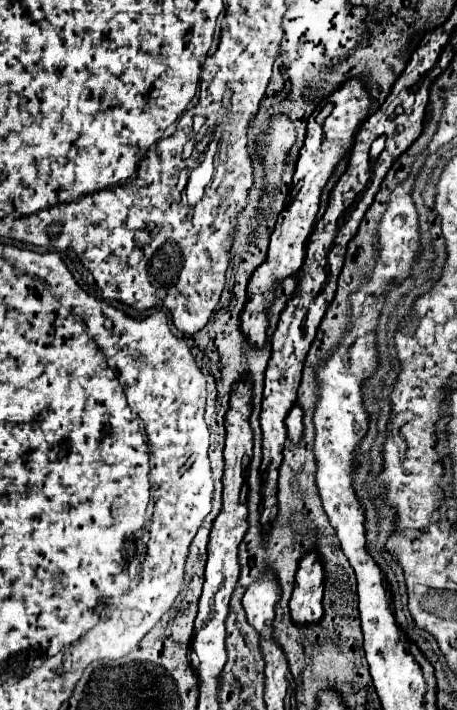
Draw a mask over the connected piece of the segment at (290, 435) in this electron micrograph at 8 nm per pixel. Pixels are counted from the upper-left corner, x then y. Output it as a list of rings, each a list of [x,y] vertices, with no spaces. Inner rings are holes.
[[[297,403],[295,409],[291,409],[291,413],[287,415],[287,439],[291,443],[299,443],[301,437],[303,437],[303,409]]]

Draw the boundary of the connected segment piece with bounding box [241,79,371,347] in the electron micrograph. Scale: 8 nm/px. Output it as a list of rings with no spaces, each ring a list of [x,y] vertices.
[[[351,79],[339,91],[335,91],[331,97],[321,101],[321,105],[309,117],[305,145],[301,149],[299,161],[297,161],[297,169],[295,169],[295,175],[293,175],[293,185],[289,189],[293,193],[287,195],[285,209],[281,211],[281,215],[277,219],[275,231],[271,235],[267,261],[251,277],[249,301],[247,301],[245,311],[241,315],[241,329],[247,335],[249,343],[253,343],[257,347],[267,345],[267,323],[269,323],[267,321],[267,311],[269,311],[271,301],[273,301],[273,289],[277,287],[277,283],[283,277],[293,275],[303,265],[303,259],[305,259],[303,241],[307,241],[307,237],[313,231],[321,191],[323,191],[325,183],[329,181],[329,177],[333,175],[337,163],[351,149],[353,135],[355,135],[357,127],[367,119],[369,105],[371,105],[371,99],[369,99],[369,91],[365,87],[365,81],[363,79]]]

